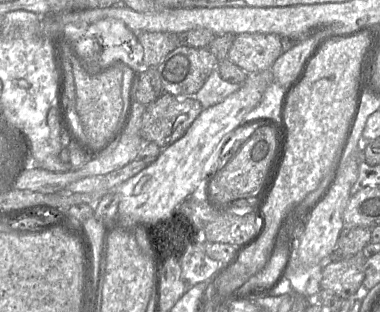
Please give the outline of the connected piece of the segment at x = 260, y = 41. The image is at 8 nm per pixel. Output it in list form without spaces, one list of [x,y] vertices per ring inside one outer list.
[[[245,33],[235,36],[228,57],[247,73],[271,69],[282,54],[281,37],[276,34]]]

